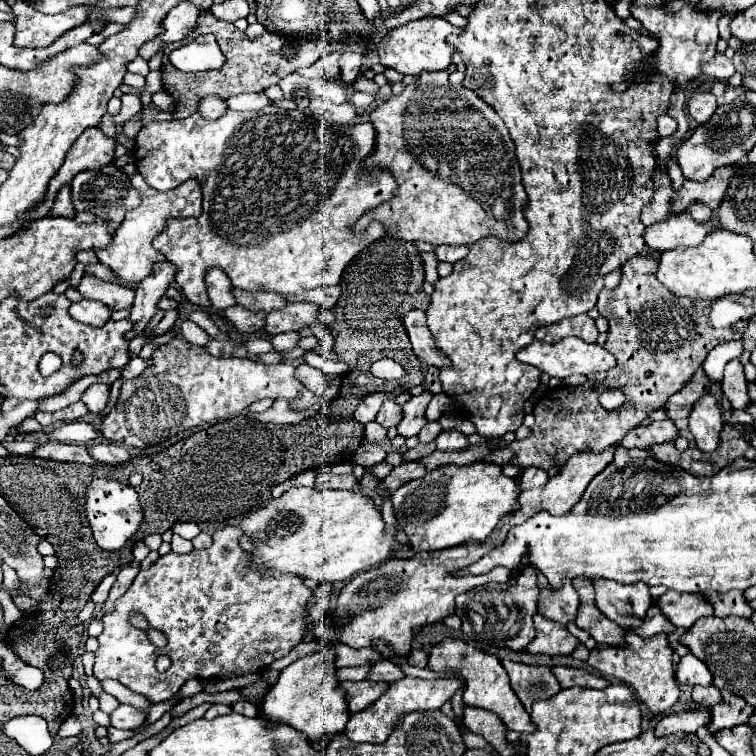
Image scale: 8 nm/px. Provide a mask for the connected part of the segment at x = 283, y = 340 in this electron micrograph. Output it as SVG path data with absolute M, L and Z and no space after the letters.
M284 332L284 334L278 334L272 338L272 344L274 344L274 350L282 350L282 352L288 352L292 348L298 346L298 340L300 340L300 334L298 332Z

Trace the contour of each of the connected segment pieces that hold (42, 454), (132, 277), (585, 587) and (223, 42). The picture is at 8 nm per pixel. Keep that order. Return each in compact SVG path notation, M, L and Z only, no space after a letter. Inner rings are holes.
M46 442L42 444L32 456L38 458L48 458L48 460L60 460L60 462L82 462L82 464L92 464L100 466L90 452L90 444L64 444L64 442Z
M136 172L130 182L136 190L140 190L142 204L134 210L128 210L124 222L118 226L114 240L108 248L94 250L98 260L114 272L114 276L120 280L120 284L126 284L126 286L142 282L152 272L152 262L164 260L164 256L158 250L154 250L152 240L164 230L164 226L170 218L188 218L188 216L198 218L202 214L202 196L200 196L198 180L190 178L184 184L180 184L178 188L168 190L168 192L158 192L152 186L148 186L140 172Z
M576 578L572 584L574 584L576 592L580 594L576 626L586 630L596 640L596 644L620 646L620 642L624 642L624 630L620 630L620 626L616 626L616 622L604 618L604 614L600 614L600 610L596 610L594 588L590 586L590 582L584 578Z
M201 12L196 28L188 38L165 47L162 59L162 82L164 82L164 90L170 92L176 98L176 102L180 102L180 106L176 106L176 118L186 118L196 112L196 108L204 96L220 96L226 100L226 98L230 98L234 94L242 94L242 92L260 92L272 84L278 84L284 76L292 74L296 68L310 66L324 52L328 54L334 50L362 52L360 44L330 44L326 38L302 40L302 38L294 38L294 36L292 38L278 36L272 32L264 32L258 40L248 40L244 36L244 32L240 32L234 24L224 22L224 20L216 20L210 12ZM201 34L216 34L218 36L220 50L226 56L224 66L218 68L218 72L204 72L204 74L186 74L186 72L176 70L168 60L170 53L176 48L188 44Z

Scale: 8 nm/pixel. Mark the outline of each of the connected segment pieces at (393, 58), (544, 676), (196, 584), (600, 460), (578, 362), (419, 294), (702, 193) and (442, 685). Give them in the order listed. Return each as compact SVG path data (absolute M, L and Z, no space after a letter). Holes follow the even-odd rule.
M424 18L424 20L416 20L416 22L408 22L400 28L390 30L378 44L378 56L380 62L388 68L394 68L402 74L422 74L422 72L440 72L440 70L448 70L452 64L452 56L456 52L454 46L450 46L446 42L446 38L450 34L458 36L462 34L462 28L452 26L450 22L446 22L444 18Z
M502 660L502 666L510 676L512 690L528 712L532 712L534 702L560 692L560 684L548 666L528 666L512 660Z
M224 526L224 528L220 528L220 530L214 532L214 536L212 536L214 542L212 542L212 546L210 546L208 550L194 550L192 554L184 554L184 556L168 552L166 556L160 556L160 558L156 560L156 564L152 564L148 570L140 570L140 574L134 578L134 582L132 582L132 586L126 590L126 594L120 596L120 598L114 602L114 612L104 614L104 618L102 618L104 632L98 636L98 650L94 652L94 676L96 676L100 682L102 682L102 680L108 680L108 678L118 680L120 684L128 686L132 692L146 696L150 702L166 702L166 700L170 700L170 698L180 690L180 686L182 686L188 678L214 678L214 676L224 676L224 674L242 676L242 674L248 674L248 672L260 672L264 666L268 666L268 664L274 662L276 658L286 656L298 642L302 642L304 632L306 632L308 604L312 602L314 590L310 590L308 586L304 586L304 582L298 580L294 574L270 574L270 572L256 570L256 568L254 568L254 554L242 550L240 544L238 544L238 538L242 538L242 536L244 536L244 530L240 530L238 526L236 526L236 528L234 528L234 526ZM130 614L142 614L142 616L148 620L150 628L156 628L156 630L162 630L162 632L164 632L168 644L166 644L164 648L156 648L156 646L148 640L146 630L140 630L140 628L136 628L136 626L132 626L132 624L128 622ZM160 654L166 654L166 656L172 658L172 666L170 666L166 672L158 672L156 666L154 666L154 664L156 664L156 658L158 658Z
M612 444L612 446L608 446L608 448L602 450L602 452L584 450L584 452L580 452L580 454L574 454L574 456L568 460L568 466L564 466L564 470L558 470L558 472L548 480L546 486L532 488L532 490L522 490L522 492L520 492L520 510L516 510L516 512L512 512L512 514L508 514L508 516L502 518L502 522L498 524L498 528L496 528L494 534L492 534L494 544L500 546L500 544L504 542L504 538L506 538L508 530L510 530L514 524L522 524L524 520L528 520L530 516L538 514L540 510L546 510L546 512L550 512L550 514L554 514L554 516L566 514L566 512L580 500L580 496L584 494L588 482L612 462L616 448L618 448L618 444Z
M562 338L556 344L548 344L548 342L540 342L534 340L532 344L524 346L522 350L518 350L516 358L524 364L532 364L536 366L540 372L548 374L548 376L556 376L556 378L568 378L572 374L594 374L594 372L606 372L608 368L616 366L616 358L600 344L588 344L582 338Z
M384 236L384 238L376 240L376 242L372 242L370 246L366 246L346 266L346 270L342 274L342 280L340 280L342 296L340 296L338 304L332 310L334 316L336 316L336 322L330 328L330 332L334 336L334 350L342 356L344 362L354 366L352 372L342 378L340 394L350 394L356 386L361 387L361 392L372 391L372 388L375 386L378 387L379 391L392 392L396 388L406 388L408 390L408 388L420 386L424 382L420 360L416 358L416 354L412 354L412 348L410 348L410 342L408 342L408 332L404 330L404 324L402 324L402 314L404 312L410 312L414 308L422 308L422 310L428 308L430 298L424 294L422 284L424 284L424 264L422 264L422 256L420 256L418 248L414 244L406 244L406 242L394 240L390 236ZM380 358L392 358L398 364L402 364L404 370L406 370L404 379L382 381L381 379L374 378L370 373L370 364L380 360Z
M724 166L720 170L714 170L714 174L704 182L686 180L680 192L674 196L674 210L682 212L694 200L700 200L712 210L716 210L728 190L728 182L732 180L732 174L736 174L736 166Z
M404 676L404 678L396 680L396 682L390 682L388 690L376 702L372 702L372 706L368 706L368 708L364 708L364 710L360 710L360 712L350 716L350 720L346 724L346 736L352 742L384 742L388 738L388 734L392 732L394 724L404 714L408 714L412 710L436 710L446 700L450 700L460 686L462 686L462 682L458 678L420 680L420 678Z

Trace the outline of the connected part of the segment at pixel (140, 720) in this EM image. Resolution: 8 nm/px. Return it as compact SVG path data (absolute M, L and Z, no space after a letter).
M120 704L112 714L110 722L114 728L124 728L124 730L136 730L146 722L146 712L128 704Z

